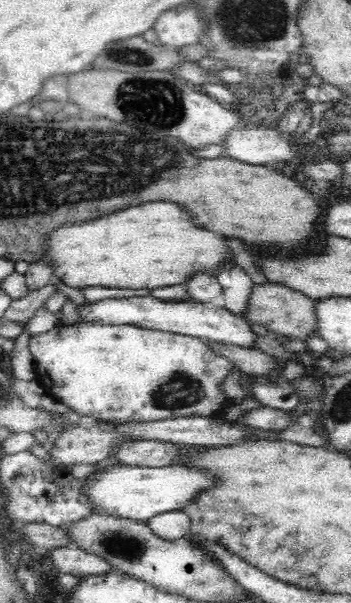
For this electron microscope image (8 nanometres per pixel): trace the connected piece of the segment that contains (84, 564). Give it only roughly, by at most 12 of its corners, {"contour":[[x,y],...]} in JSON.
{"contour":[[84,548],[47,551],[53,569],[81,578],[114,572],[112,564]]}

